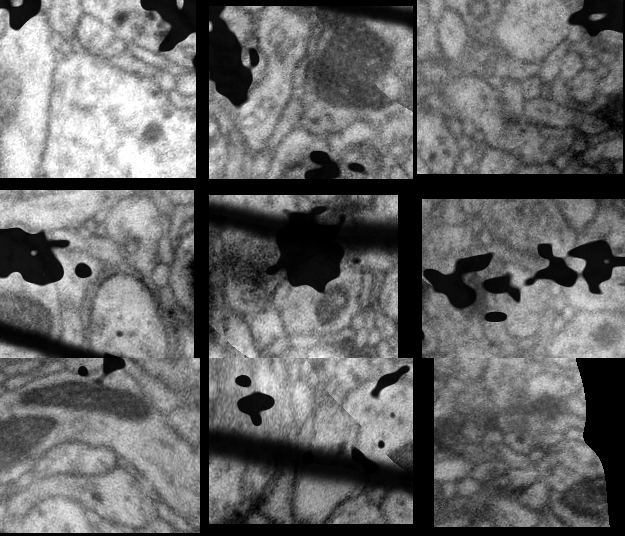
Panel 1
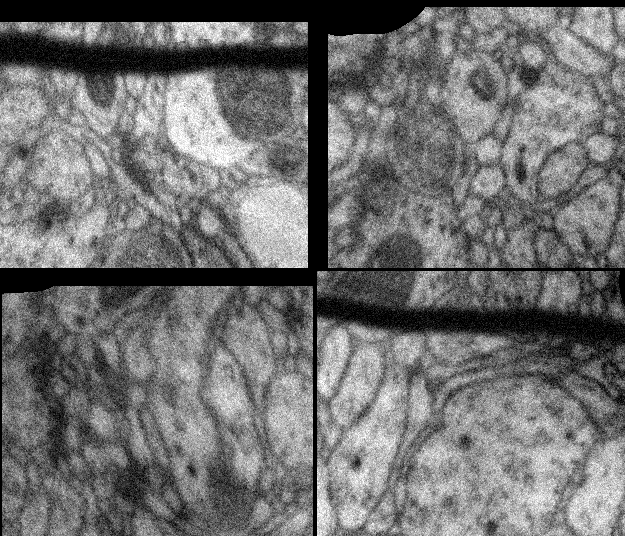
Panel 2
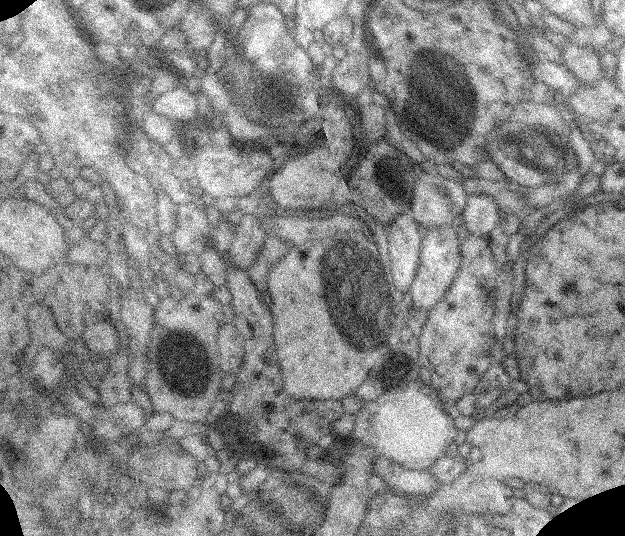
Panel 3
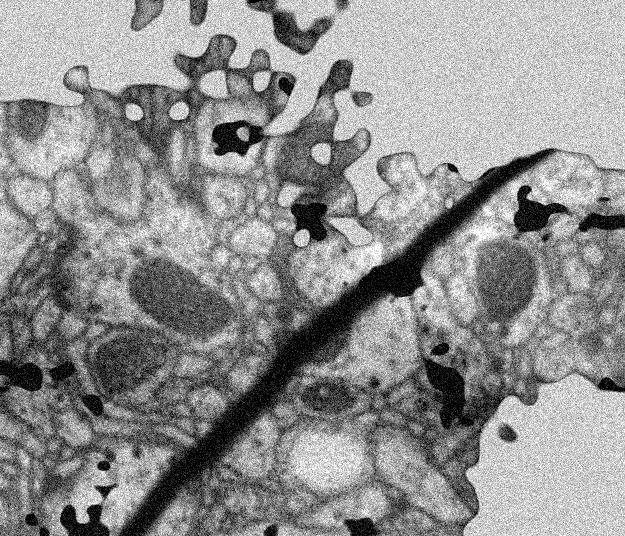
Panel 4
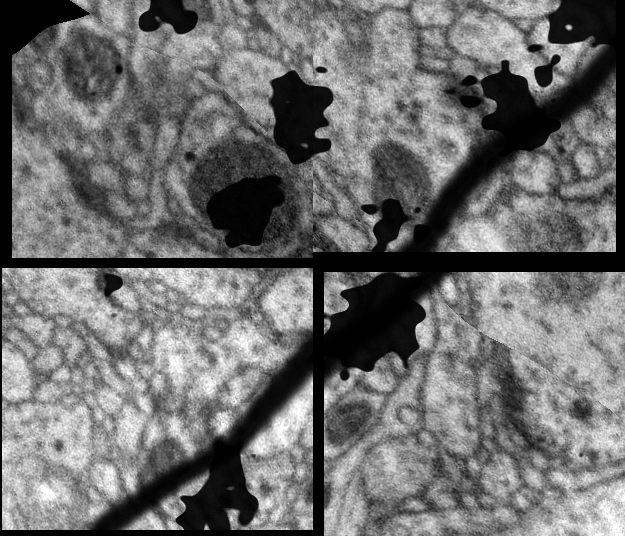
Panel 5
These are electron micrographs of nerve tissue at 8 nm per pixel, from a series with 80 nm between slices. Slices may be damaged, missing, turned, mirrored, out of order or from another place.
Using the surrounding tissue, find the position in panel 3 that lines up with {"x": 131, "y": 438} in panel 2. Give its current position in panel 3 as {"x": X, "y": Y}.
{"x": 189, "y": 108}

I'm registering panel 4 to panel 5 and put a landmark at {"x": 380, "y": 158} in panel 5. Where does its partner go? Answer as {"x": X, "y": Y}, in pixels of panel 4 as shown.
{"x": 166, "y": 271}

